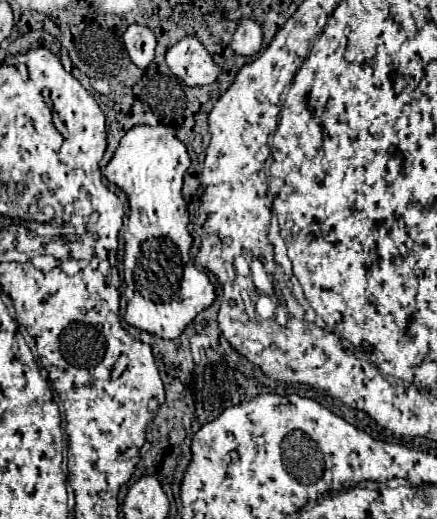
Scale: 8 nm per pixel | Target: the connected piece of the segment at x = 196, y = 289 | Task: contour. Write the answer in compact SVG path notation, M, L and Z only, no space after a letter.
M133 126L115 150L109 164L103 168L103 176L117 184L129 198L129 224L125 230L125 284L127 284L127 312L125 322L159 338L175 340L181 336L185 326L215 300L215 288L209 282L205 272L199 272L191 258L189 248L193 236L187 230L189 212L187 202L181 196L183 174L189 168L191 160L185 144L167 128L167 126Z

